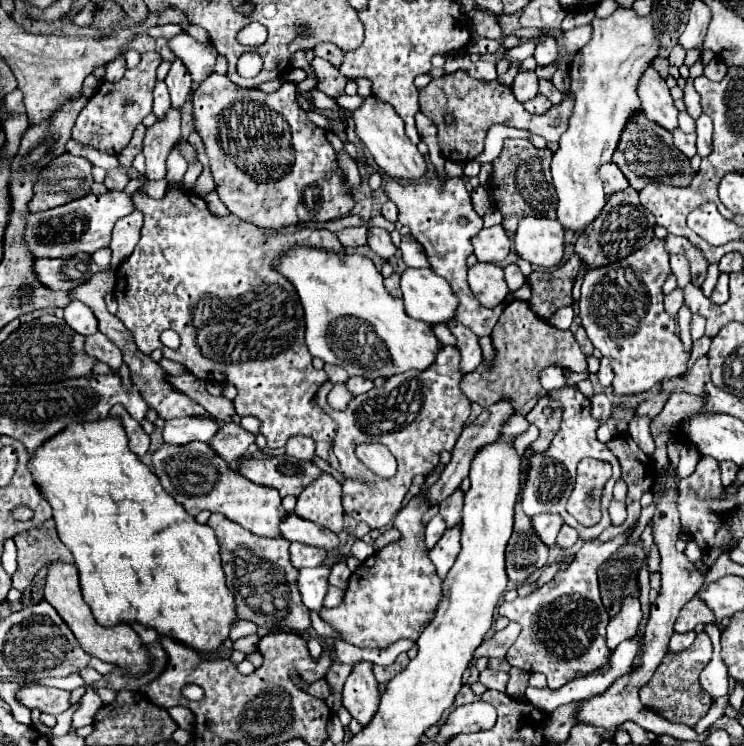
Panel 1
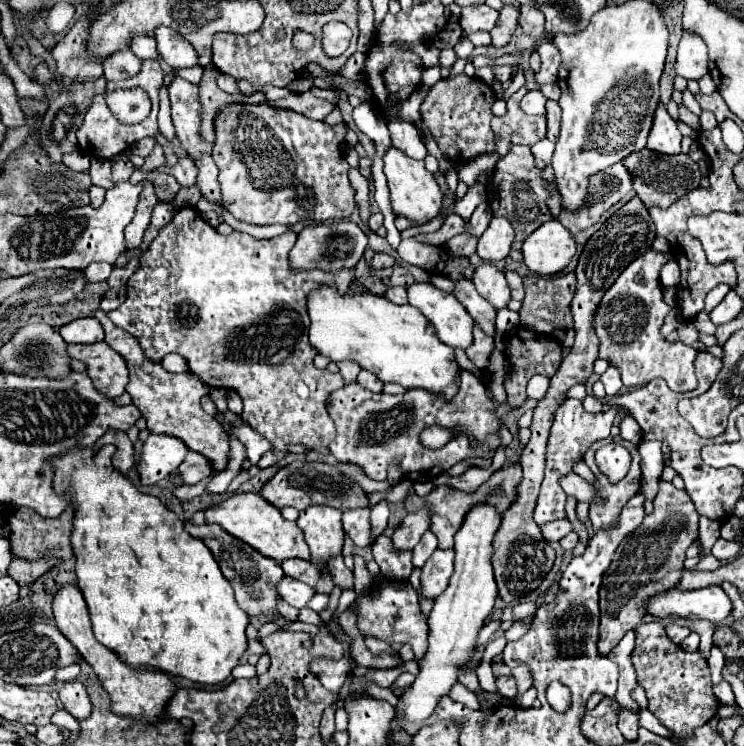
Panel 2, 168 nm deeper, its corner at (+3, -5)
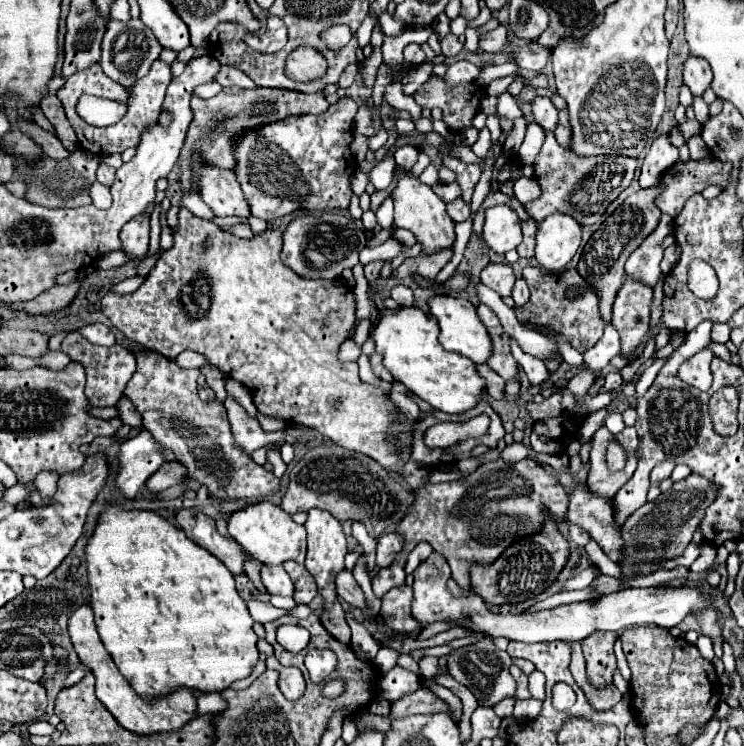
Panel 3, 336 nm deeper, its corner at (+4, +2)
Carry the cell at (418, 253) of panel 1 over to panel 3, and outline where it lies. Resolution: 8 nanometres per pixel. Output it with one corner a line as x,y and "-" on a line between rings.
515,341
511,343
511,353
513,353
513,357
517,359
517,363
523,367
523,371
527,373
531,385
541,385
541,383
545,383
545,381
549,379
545,363
543,363
543,361
537,361
535,357
531,359
531,357
527,357
525,353
521,353
521,349
519,349
519,345
517,345

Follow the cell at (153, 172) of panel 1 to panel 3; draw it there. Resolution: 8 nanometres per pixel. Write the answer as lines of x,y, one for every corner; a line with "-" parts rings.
133,219
121,229
121,249
129,259
141,257
149,247
149,219

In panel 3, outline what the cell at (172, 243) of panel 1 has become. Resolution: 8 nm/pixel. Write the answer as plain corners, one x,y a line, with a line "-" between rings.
181,207
179,231
173,233
173,237
173,249
159,257
157,265
147,275
147,281
137,291
129,295
109,293
103,297
101,311
125,337
169,359
175,359
183,349
197,351
207,357
207,363
249,387
253,403
263,415
289,421
289,425
311,427
341,447
365,453
379,461
387,471
399,473
411,489
429,485
431,467
425,467
413,457
409,457
407,463
399,457
399,451
413,443
413,427
393,427
395,423
401,423
403,417
395,415
389,393
363,383
355,361
341,363
337,359
341,343
355,333
355,295
343,281
297,277
279,257
279,229
267,229
265,235
245,241

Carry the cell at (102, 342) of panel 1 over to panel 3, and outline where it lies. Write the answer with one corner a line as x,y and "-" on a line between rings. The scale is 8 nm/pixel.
69,331
61,343
61,351
65,355
71,357
71,361
81,363
85,367
87,373
87,385
85,385
85,397
89,397
89,405
91,407
113,407
119,397
123,395
125,385
129,383
129,379
135,373
135,355
121,347
121,345
113,345
113,347
101,347
95,343
89,343
81,333
77,331

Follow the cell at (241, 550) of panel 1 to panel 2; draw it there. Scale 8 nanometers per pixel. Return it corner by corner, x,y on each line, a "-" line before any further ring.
186,522
186,530
204,540
204,544
212,550
216,562
220,564
222,574
228,578
228,582
234,588
236,594
236,602
238,606
252,618
252,616
260,616
260,614
268,614
268,612
276,612
278,602
282,602
282,596
276,592
280,580
284,578
284,572
280,568
280,564
276,560
270,560
268,556
260,554
258,550
254,550
252,546
248,546
246,542
234,538
232,534
228,534
226,530
222,530
218,524
202,524
202,526
192,526

